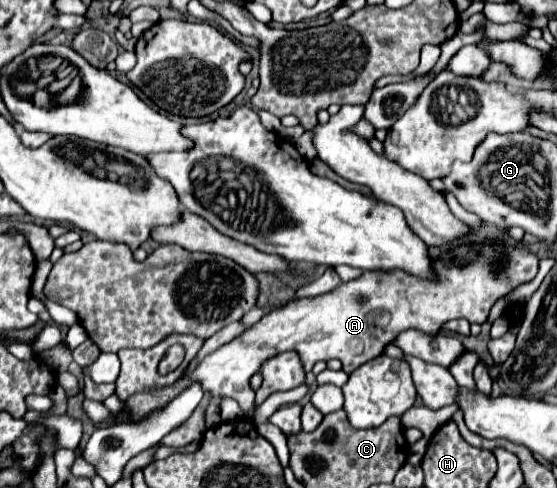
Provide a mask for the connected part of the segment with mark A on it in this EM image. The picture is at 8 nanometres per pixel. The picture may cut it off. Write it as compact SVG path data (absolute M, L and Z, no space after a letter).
M469 243L451 247L433 261L433 271L437 275L435 279L423 279L401 269L363 271L361 277L341 283L327 295L297 299L265 315L259 323L255 323L255 327L201 359L195 371L189 375L171 385L129 395L123 411L129 413L127 421L141 421L149 413L171 403L193 383L199 383L203 393L211 395L205 409L205 429L217 429L221 425L219 411L223 397L235 399L241 411L254 407L255 391L251 389L249 381L271 357L285 351L295 351L307 373L317 361L339 359L343 363L343 371L353 373L365 361L381 355L393 337L409 327L435 335L443 323L459 317L467 319L469 323L485 323L495 301L507 297L521 283L533 281L537 269L539 257L529 249L511 247L507 243Z

